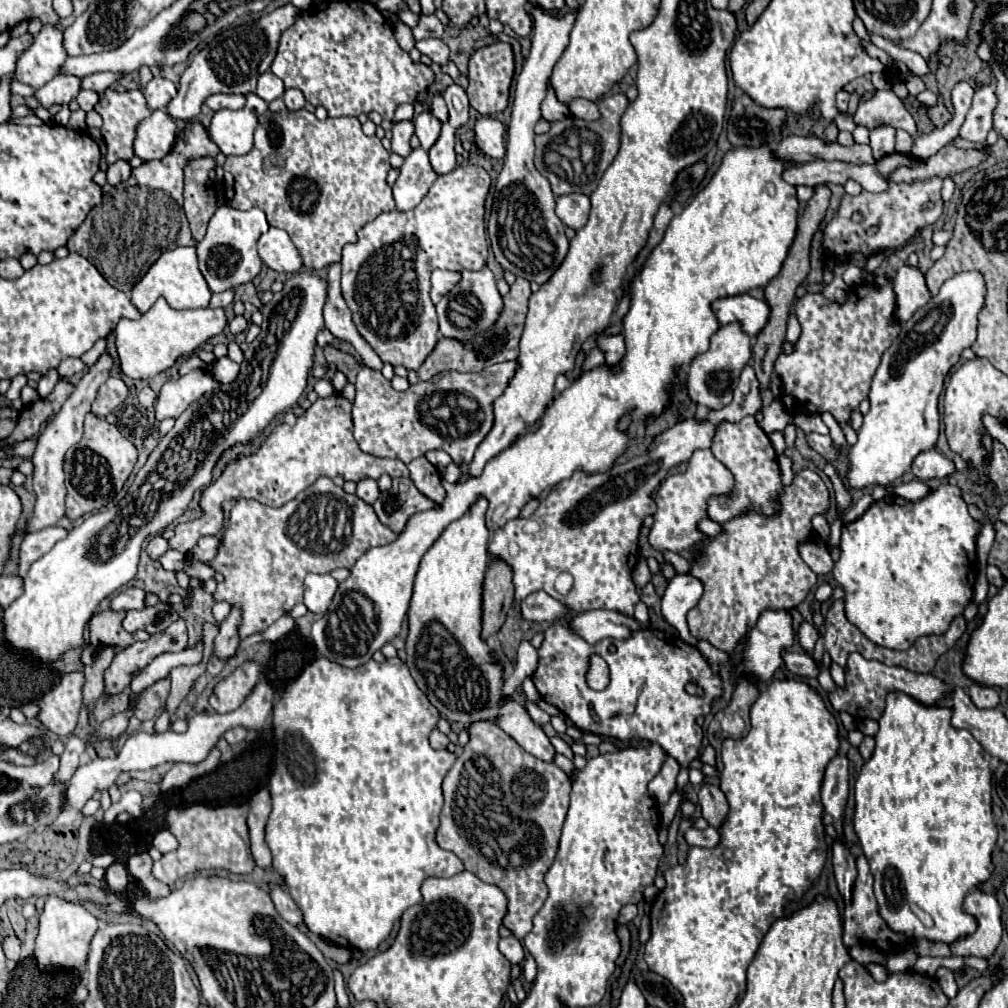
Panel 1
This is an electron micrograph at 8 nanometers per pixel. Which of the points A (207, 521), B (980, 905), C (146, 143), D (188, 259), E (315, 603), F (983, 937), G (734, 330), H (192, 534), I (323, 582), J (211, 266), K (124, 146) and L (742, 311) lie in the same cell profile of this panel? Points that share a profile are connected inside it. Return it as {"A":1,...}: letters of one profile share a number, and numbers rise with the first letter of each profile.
{"A":1,"B":2,"C":3,"D":4,"E":5,"F":2,"G":6,"H":1,"I":5,"J":7,"K":8,"L":9}

